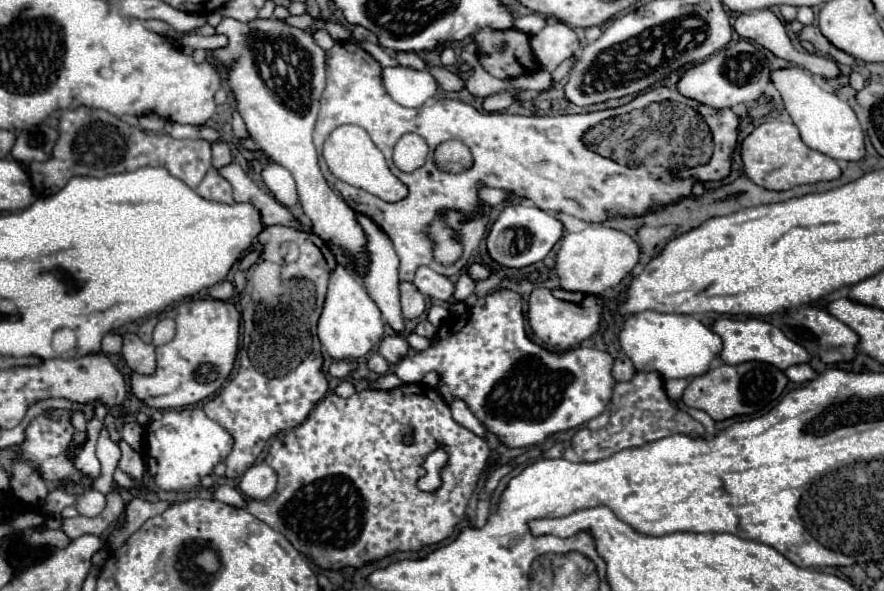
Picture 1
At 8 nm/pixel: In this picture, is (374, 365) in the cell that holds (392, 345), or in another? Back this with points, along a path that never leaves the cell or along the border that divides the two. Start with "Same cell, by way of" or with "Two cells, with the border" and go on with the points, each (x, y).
Two cells, with the border (375, 350), (383, 358), (385, 358), (385, 360), (387, 360), (387, 362), (392, 367)

